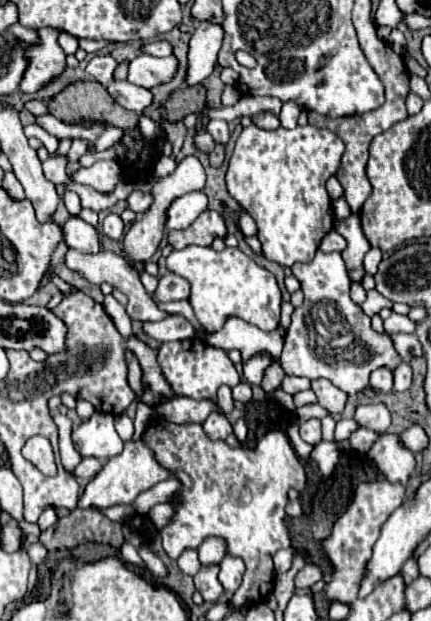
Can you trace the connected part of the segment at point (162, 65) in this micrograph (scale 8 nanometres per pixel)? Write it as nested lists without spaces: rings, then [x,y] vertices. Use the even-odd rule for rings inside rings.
[[[139,54],[129,64],[127,80],[137,84],[137,86],[143,86],[143,88],[153,88],[161,82],[169,82],[171,76],[175,74],[175,70],[177,70],[175,56],[155,58],[149,54]]]

